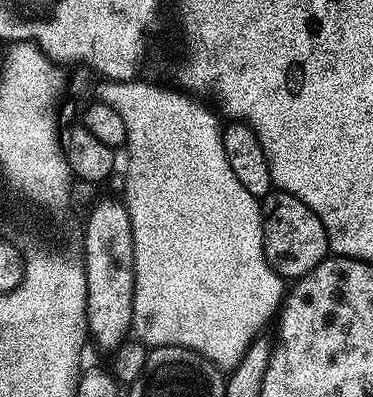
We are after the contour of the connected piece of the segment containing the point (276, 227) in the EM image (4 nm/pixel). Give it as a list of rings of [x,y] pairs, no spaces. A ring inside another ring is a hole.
[[[276,189],[260,200],[261,224],[263,225],[263,253],[267,257],[267,265],[275,269],[275,273],[286,281],[302,279],[315,265],[330,258],[331,241],[327,237],[327,229],[323,229],[323,221],[315,217],[315,213],[299,197],[286,191]]]

